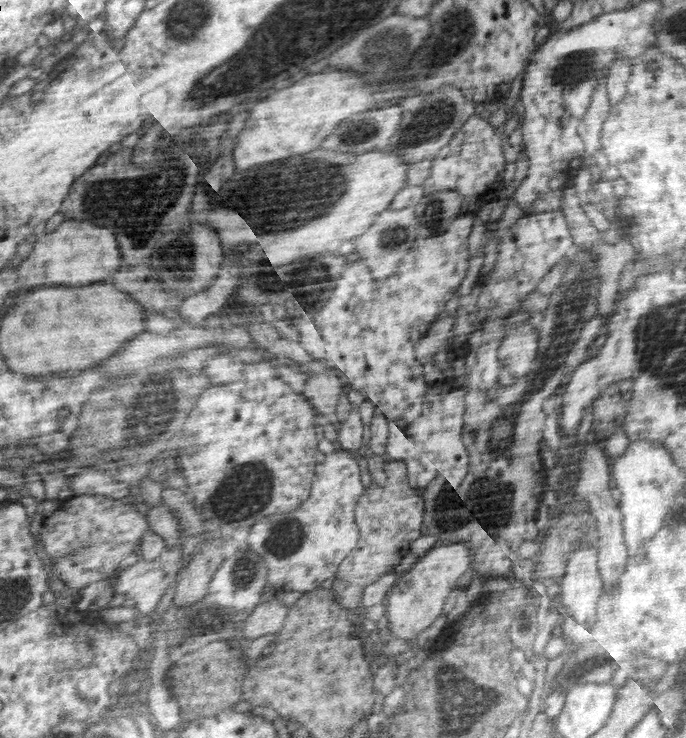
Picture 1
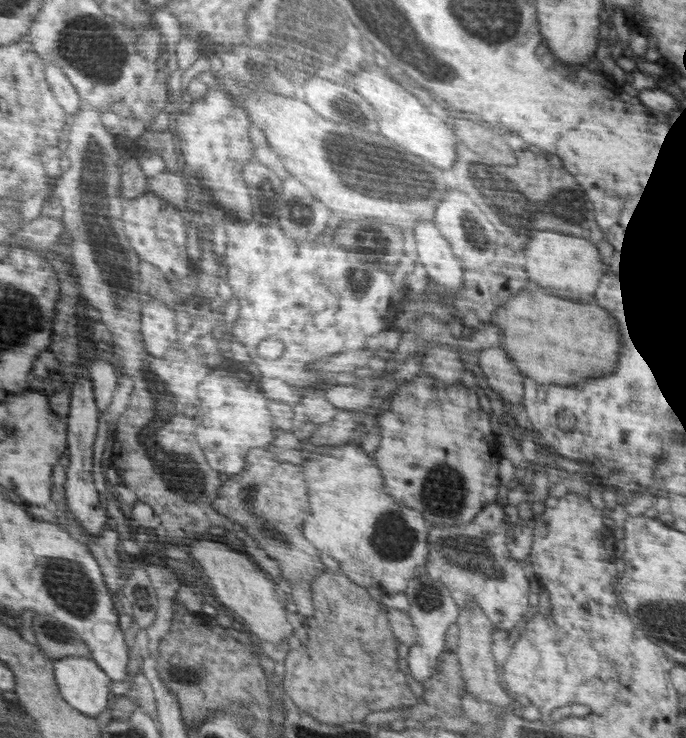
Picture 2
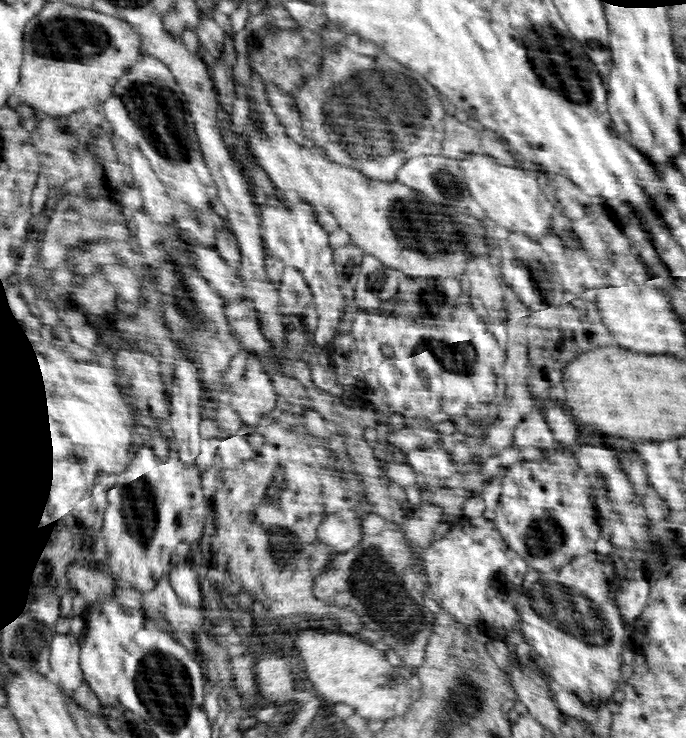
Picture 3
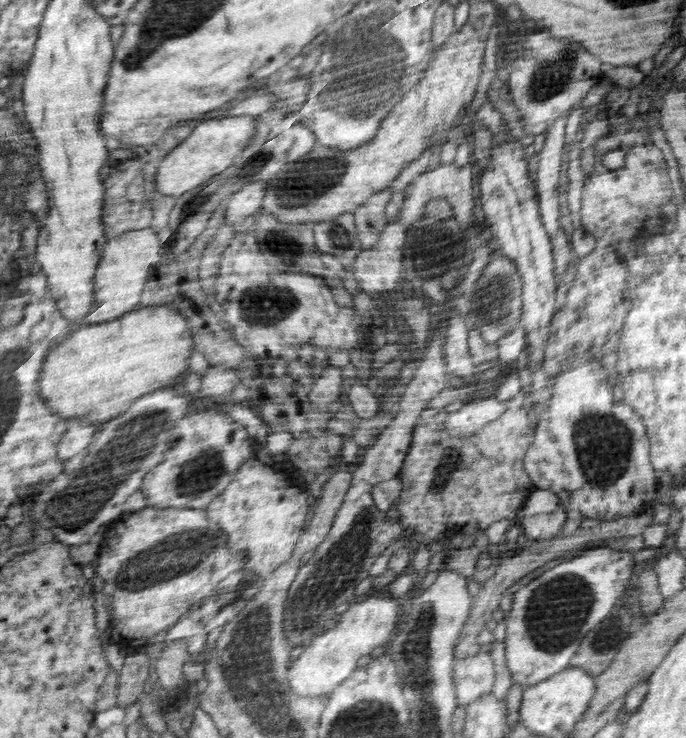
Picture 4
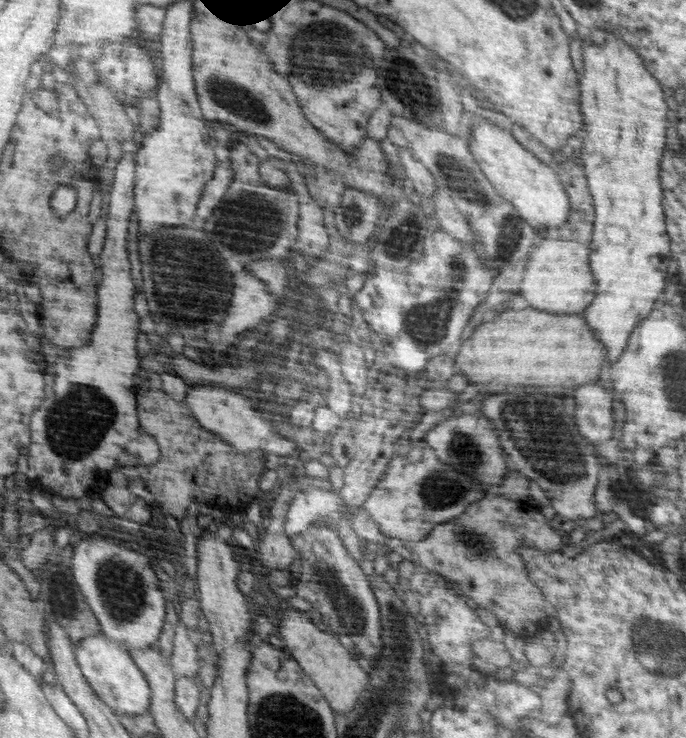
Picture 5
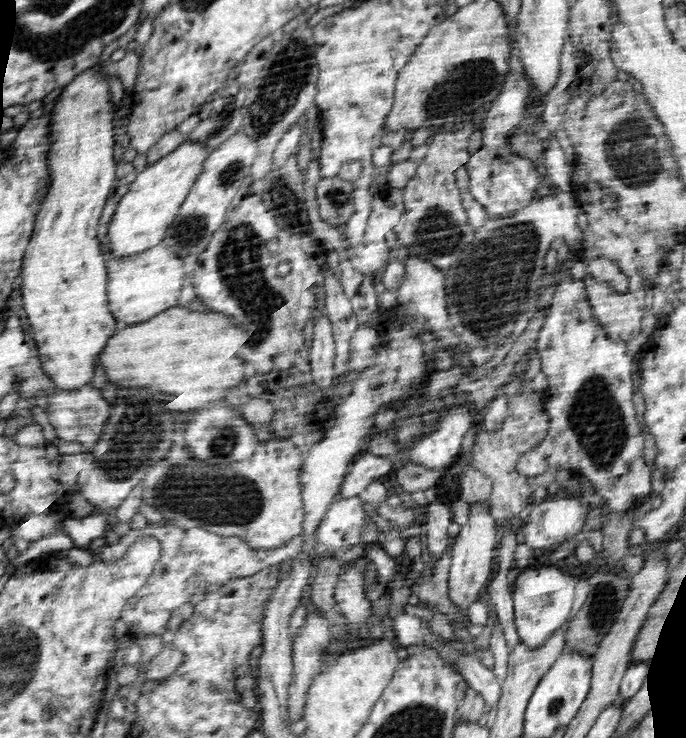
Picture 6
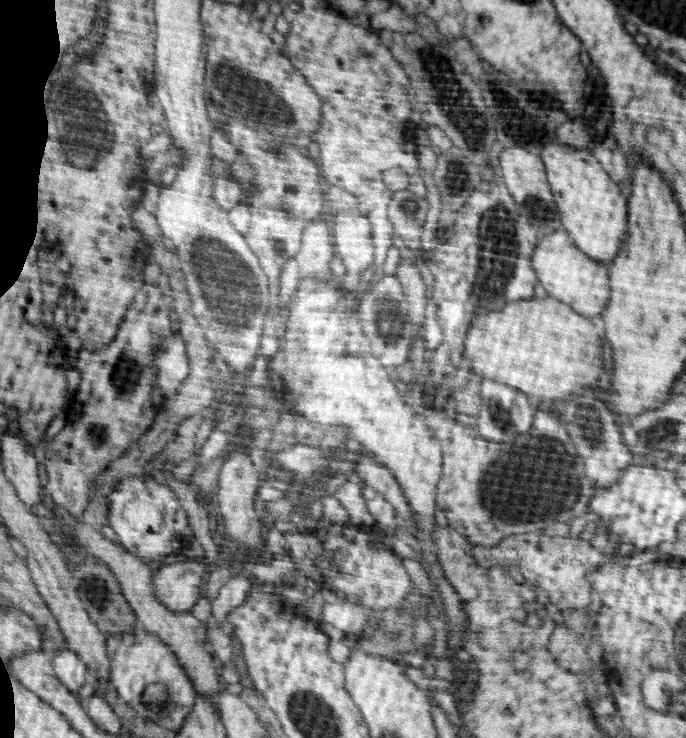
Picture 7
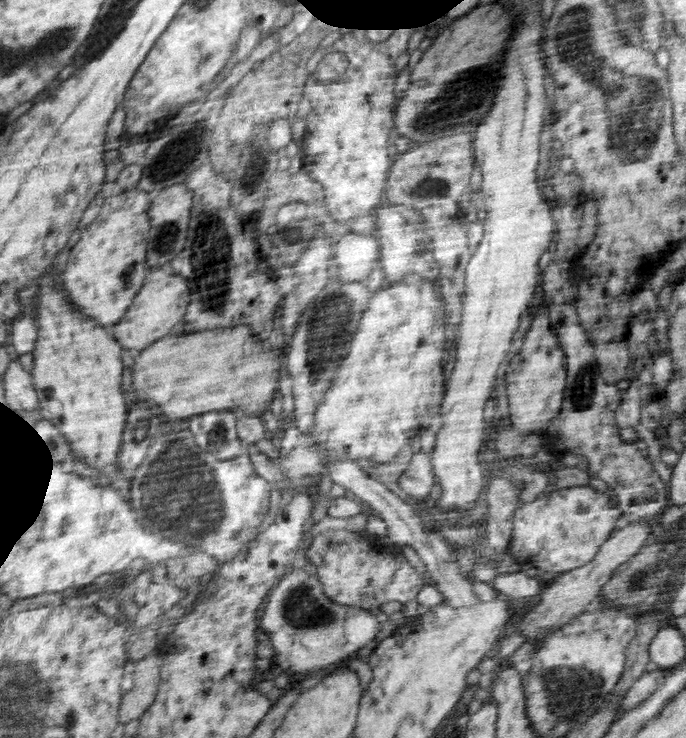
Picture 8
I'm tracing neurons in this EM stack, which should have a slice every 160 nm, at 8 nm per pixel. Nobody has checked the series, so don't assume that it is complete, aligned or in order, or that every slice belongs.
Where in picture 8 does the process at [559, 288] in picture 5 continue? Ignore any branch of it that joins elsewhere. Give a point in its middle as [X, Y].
[154, 310]

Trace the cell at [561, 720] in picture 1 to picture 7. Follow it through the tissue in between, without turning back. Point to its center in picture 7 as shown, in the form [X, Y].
[147, 675]

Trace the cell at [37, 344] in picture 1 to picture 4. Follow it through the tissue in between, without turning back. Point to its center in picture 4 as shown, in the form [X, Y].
[147, 348]

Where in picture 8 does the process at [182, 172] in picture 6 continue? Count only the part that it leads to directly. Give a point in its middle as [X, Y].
[107, 266]

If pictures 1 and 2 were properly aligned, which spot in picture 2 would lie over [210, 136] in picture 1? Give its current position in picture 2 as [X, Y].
[468, 123]

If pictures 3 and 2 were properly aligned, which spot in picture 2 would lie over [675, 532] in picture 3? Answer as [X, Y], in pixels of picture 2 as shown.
[559, 477]

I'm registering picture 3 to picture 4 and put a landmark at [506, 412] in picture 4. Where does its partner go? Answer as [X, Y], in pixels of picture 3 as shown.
[229, 451]

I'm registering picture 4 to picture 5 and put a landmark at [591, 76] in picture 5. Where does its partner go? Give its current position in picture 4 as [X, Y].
[97, 74]

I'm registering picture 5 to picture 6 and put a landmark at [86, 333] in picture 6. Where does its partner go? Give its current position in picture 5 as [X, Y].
[596, 322]

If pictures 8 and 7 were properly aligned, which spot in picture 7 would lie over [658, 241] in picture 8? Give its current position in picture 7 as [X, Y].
[51, 218]

